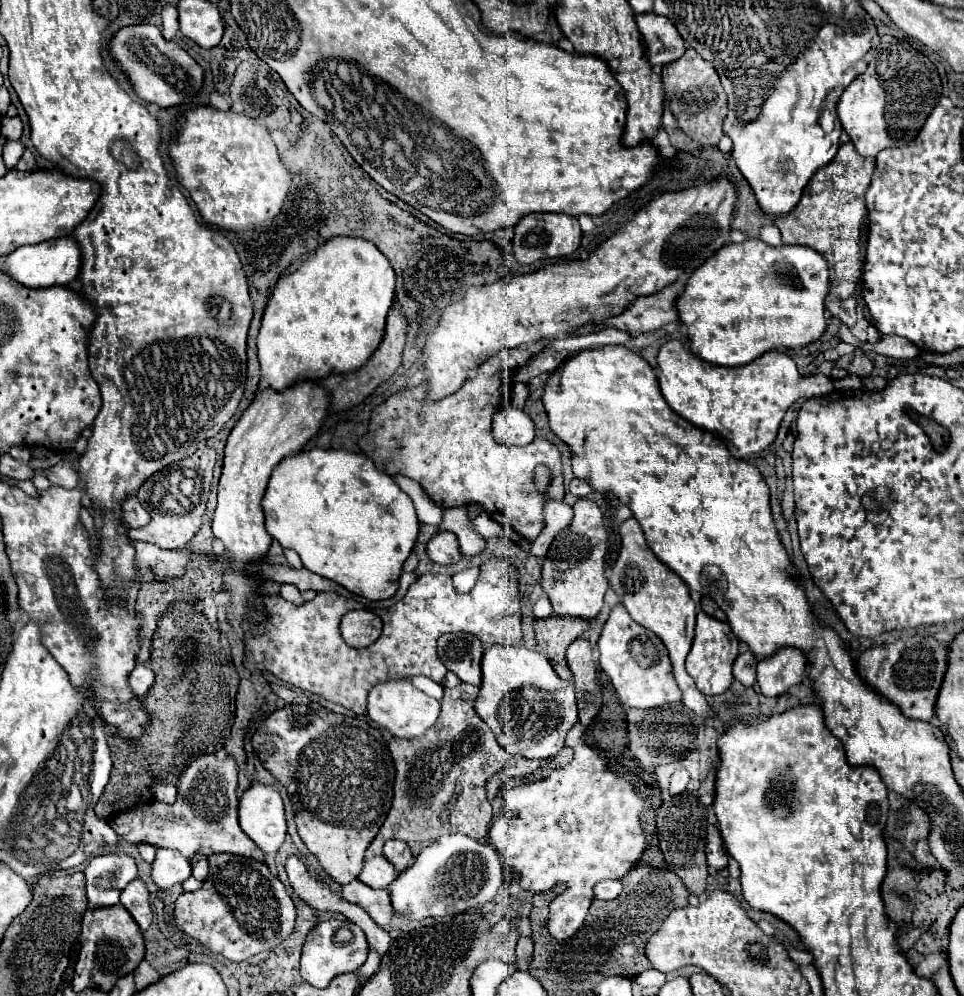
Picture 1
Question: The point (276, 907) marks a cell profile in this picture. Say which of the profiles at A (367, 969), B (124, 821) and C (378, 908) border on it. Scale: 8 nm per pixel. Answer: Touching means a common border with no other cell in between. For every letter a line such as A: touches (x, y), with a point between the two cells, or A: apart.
A: apart
B: touches (238, 855)
C: apart

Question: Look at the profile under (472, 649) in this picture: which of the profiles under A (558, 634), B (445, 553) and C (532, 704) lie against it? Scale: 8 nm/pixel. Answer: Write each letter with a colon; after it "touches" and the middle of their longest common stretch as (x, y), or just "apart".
A: apart
B: apart
C: touches (480, 666)

